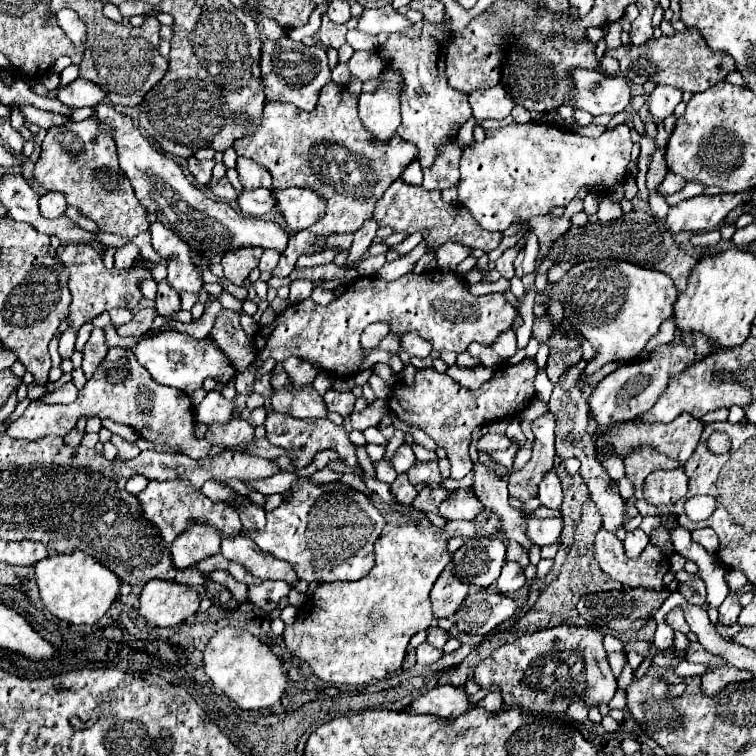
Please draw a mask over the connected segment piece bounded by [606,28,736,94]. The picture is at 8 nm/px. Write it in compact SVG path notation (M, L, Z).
M686 28L684 32L676 32L672 36L664 34L660 38L650 38L642 46L620 46L614 50L606 48L606 54L620 62L620 74L634 84L656 82L658 85L676 86L682 92L692 94L702 92L718 80L724 80L730 72L736 72L734 58L726 52L710 50L696 28Z

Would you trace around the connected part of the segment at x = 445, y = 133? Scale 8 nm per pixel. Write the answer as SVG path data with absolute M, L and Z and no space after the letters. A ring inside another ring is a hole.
M432 26L432 30L424 30L416 40L408 38L406 34L390 34L388 40L378 48L386 68L396 68L404 78L402 124L398 126L398 134L418 146L418 162L422 168L432 166L436 146L440 142L450 142L452 136L456 136L458 126L472 116L468 96L448 86L448 80L444 78L444 48L448 48L450 40L452 36L448 30L438 30Z

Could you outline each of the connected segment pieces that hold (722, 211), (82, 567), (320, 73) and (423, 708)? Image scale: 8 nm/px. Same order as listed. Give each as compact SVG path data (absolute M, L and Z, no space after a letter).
M752 192L718 194L718 196L696 196L670 208L666 224L672 232L708 232L714 230L730 210L748 202Z
M78 548L72 554L54 554L40 560L36 564L36 582L44 606L54 616L70 624L98 622L106 614L110 604L116 600L120 590L120 578Z
M288 34L278 40L262 38L260 48L260 76L264 82L264 92L268 102L294 104L304 112L312 112L318 102L318 94L324 84L330 82L330 68L326 50L320 46L304 46L292 40Z
M438 686L424 696L416 698L410 706L410 710L418 714L432 714L440 718L456 718L464 714L470 708L470 696L464 692L464 688L456 686Z

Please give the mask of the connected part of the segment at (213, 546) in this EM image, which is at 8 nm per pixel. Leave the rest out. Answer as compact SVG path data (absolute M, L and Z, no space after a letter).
M192 522L170 546L176 568L194 566L210 554L216 554L220 550L220 540L218 528L204 522Z

